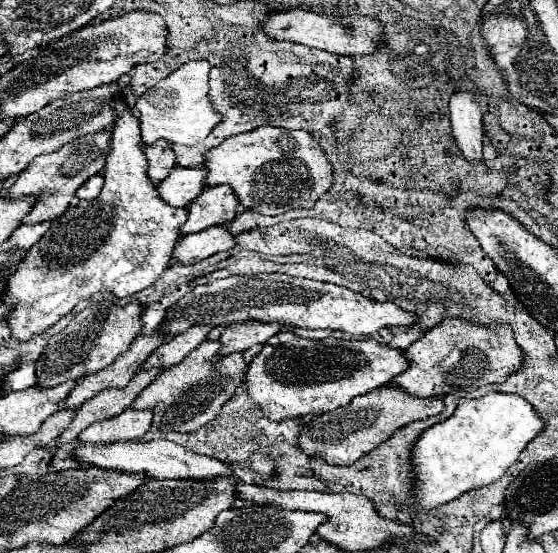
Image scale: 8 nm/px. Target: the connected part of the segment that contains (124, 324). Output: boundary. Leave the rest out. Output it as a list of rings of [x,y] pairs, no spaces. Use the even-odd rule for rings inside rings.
[[[103,300],[99,304],[93,304],[81,310],[59,334],[55,334],[49,340],[43,354],[39,356],[37,386],[47,388],[47,386],[63,384],[65,380],[79,380],[87,374],[99,372],[101,368],[109,366],[119,354],[127,352],[129,344],[143,330],[141,312],[143,312],[143,306],[137,300],[125,306],[117,306],[109,300]]]

